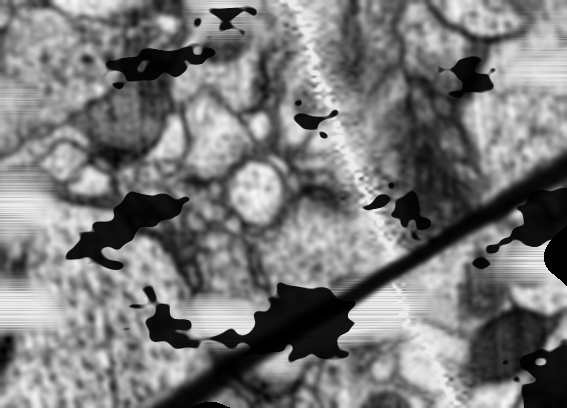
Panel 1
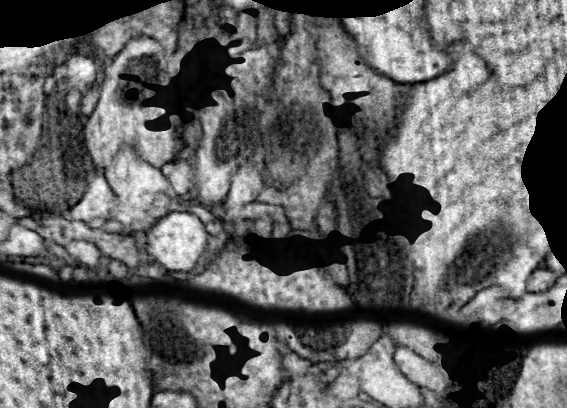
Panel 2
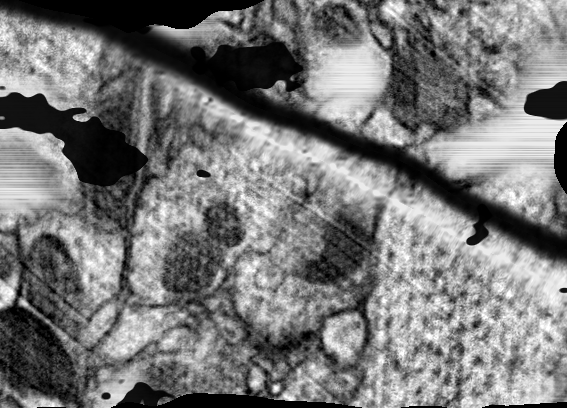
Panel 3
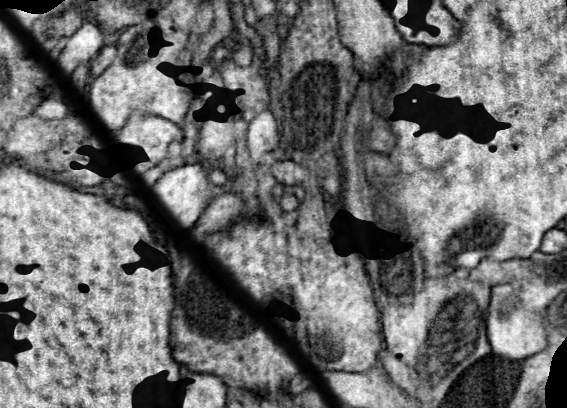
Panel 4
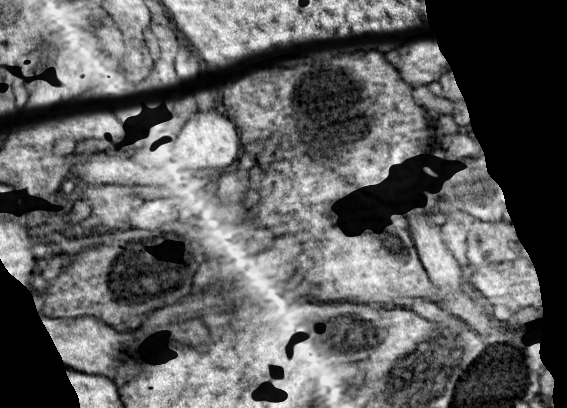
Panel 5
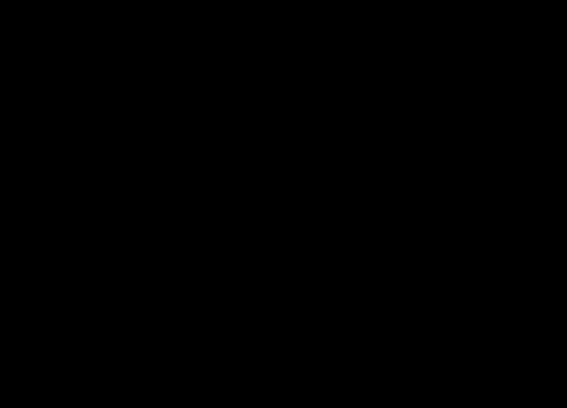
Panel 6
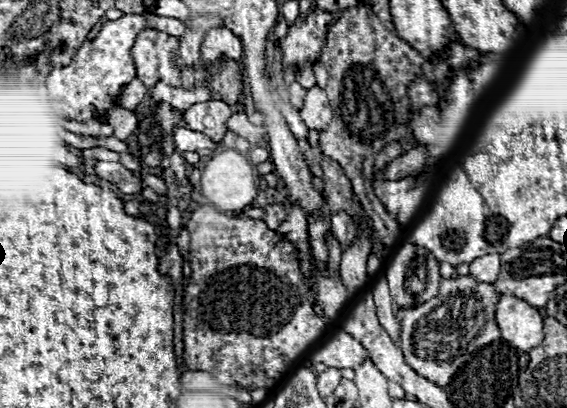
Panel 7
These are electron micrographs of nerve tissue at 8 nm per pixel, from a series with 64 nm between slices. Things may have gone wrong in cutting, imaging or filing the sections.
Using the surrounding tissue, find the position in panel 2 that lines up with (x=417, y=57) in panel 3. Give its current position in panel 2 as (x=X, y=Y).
(x=57, y=130)

